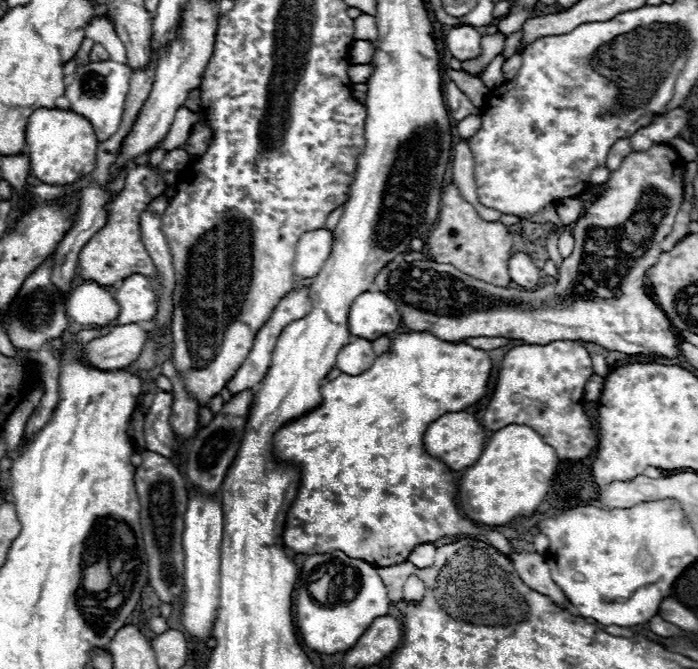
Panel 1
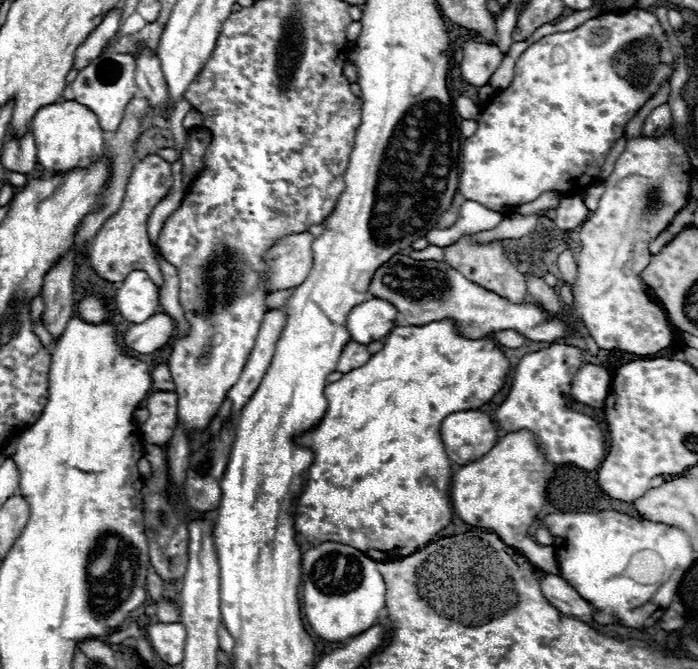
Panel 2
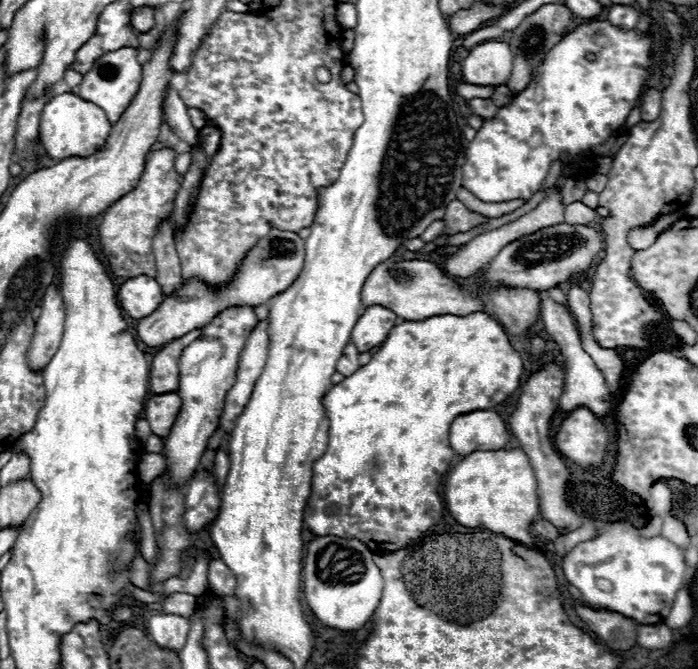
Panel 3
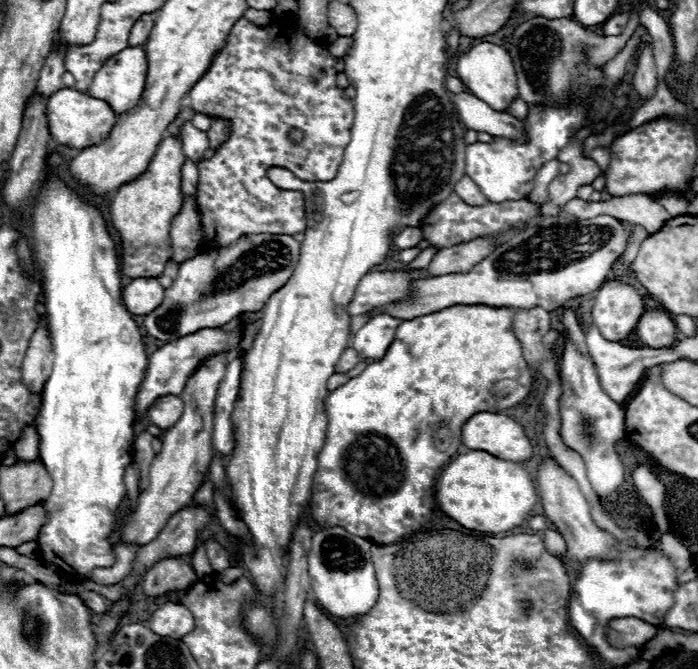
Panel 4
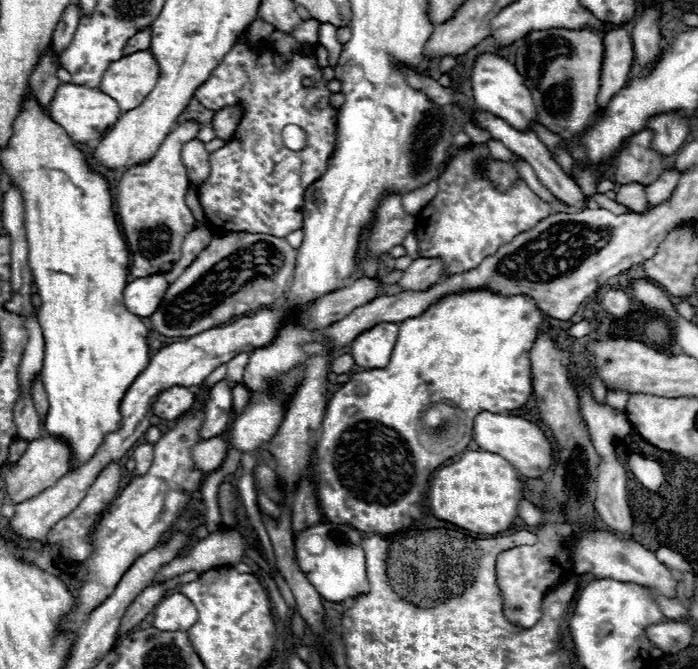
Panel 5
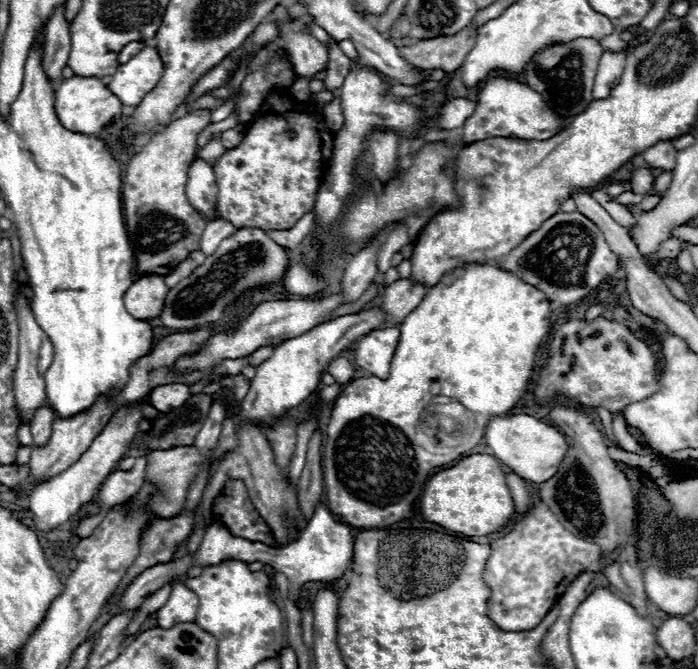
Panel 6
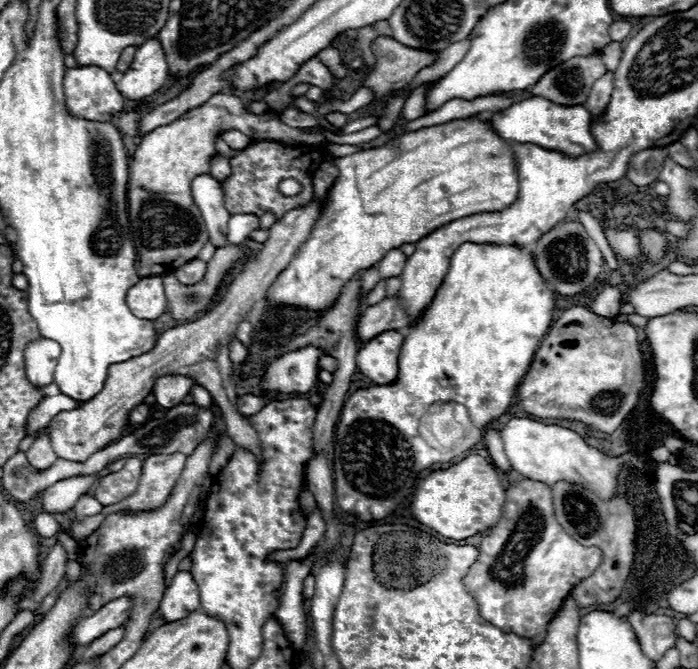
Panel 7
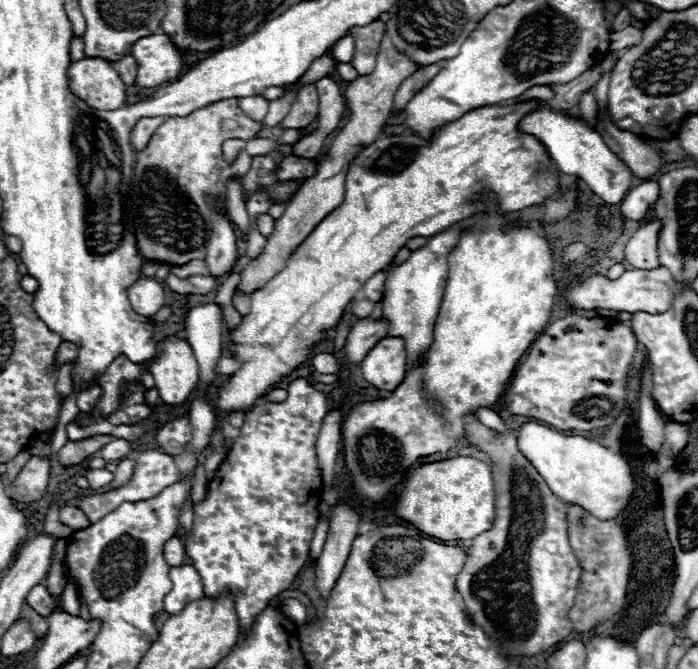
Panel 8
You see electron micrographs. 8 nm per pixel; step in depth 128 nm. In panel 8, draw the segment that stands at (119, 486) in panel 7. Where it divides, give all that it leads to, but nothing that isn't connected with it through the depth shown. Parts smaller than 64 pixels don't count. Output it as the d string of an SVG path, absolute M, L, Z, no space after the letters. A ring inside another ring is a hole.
M122 460L114 472L114 482L116 486L118 484L124 484L130 476L132 476L132 470L134 470L134 462L132 460Z

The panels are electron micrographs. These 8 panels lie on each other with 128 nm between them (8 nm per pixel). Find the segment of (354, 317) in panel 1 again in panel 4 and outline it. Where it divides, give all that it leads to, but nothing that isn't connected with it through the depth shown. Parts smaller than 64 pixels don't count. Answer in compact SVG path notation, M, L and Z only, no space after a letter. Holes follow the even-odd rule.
M376 314L358 332L354 332L352 348L364 358L380 360L394 340L398 324L398 318L392 318L388 314Z

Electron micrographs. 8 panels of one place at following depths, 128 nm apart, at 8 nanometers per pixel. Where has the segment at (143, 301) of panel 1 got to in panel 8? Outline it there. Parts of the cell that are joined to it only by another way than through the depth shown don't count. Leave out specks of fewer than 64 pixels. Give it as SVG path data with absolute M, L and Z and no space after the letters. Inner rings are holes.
M140 278L128 288L128 298L136 314L154 316L164 306L164 284L156 278Z

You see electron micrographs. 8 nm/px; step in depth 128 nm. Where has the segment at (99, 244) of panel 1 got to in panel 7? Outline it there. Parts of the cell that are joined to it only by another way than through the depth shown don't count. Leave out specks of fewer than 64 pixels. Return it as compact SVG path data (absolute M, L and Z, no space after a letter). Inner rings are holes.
M214 94L206 104L188 110L166 126L152 130L142 138L138 150L134 152L128 180L128 216L132 242L140 256L140 276L174 272L178 266L196 258L208 242L208 230L198 206L192 200L190 184L196 176L210 174L210 160L216 156L216 136L228 130L240 130L242 134L258 140L292 138L302 144L324 144L320 134L302 134L298 128L290 128L274 116L246 112L244 102L234 94Z

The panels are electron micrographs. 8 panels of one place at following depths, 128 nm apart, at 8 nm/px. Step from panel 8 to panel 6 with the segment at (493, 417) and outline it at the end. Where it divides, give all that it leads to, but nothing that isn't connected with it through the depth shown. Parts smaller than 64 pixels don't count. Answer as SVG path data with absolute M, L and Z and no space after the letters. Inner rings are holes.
M510 470L510 472L506 472L506 484L508 484L510 492L512 492L512 498L514 498L514 504L516 504L516 512L520 512L520 514L528 512L528 508L532 504L532 496L530 496L530 490L526 488L524 480L516 472Z

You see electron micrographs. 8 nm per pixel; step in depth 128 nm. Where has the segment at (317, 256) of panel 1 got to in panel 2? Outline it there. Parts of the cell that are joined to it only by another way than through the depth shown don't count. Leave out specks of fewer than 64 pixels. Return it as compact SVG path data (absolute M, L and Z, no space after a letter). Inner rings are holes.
M302 232L284 236L270 246L264 254L264 262L268 266L268 280L264 286L268 294L296 288L306 280L312 268L312 240L312 234Z

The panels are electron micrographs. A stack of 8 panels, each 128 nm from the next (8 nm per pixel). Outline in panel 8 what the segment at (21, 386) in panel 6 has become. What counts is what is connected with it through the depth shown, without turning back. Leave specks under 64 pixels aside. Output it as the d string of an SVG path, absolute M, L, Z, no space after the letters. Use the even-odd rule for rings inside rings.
M64 342L64 344L60 344L60 350L58 350L58 354L56 354L58 366L62 366L64 362L74 360L76 354L78 354L78 348L80 348L80 346L76 346L76 344L72 344L72 342Z

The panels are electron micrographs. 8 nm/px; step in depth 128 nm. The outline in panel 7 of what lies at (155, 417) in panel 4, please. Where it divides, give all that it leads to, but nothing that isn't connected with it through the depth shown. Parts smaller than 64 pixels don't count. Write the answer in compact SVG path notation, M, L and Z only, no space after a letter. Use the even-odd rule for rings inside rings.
M164 374L154 384L154 396L156 404L162 408L172 408L182 402L182 398L190 392L192 378L182 374Z

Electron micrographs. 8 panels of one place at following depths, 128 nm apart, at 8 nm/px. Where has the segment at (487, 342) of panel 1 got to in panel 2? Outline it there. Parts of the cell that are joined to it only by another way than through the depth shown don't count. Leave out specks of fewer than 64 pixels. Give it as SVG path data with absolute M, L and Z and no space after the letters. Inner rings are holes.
M516 330L494 332L494 340L500 342L502 346L506 346L506 348L520 348L526 342L526 338L520 332L516 332Z

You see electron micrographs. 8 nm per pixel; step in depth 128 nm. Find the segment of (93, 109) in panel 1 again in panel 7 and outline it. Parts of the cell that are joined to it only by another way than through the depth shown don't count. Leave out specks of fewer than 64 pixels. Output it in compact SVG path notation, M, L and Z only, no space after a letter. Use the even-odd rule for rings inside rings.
M150 38L136 48L134 62L126 74L120 76L116 88L130 100L140 100L154 94L168 80L168 62L160 40Z

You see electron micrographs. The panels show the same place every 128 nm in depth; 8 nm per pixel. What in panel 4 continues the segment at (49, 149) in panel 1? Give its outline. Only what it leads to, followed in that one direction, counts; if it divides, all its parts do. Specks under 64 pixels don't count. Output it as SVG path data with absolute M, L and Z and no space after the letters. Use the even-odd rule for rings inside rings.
M62 88L58 92L54 92L48 98L48 122L50 122L50 132L54 136L54 140L60 146L68 146L68 148L88 148L94 144L100 144L104 138L108 138L110 130L116 124L118 114L112 110L112 106L104 100L92 98L86 92L78 92L74 88Z

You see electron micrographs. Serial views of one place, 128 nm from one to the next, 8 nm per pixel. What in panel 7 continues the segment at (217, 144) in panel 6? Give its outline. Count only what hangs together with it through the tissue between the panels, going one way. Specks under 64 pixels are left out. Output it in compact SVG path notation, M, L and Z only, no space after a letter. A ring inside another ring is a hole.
M216 154L216 156L214 156L214 160L212 160L212 176L214 176L218 182L224 182L230 174L232 174L230 162L228 162L224 156Z

